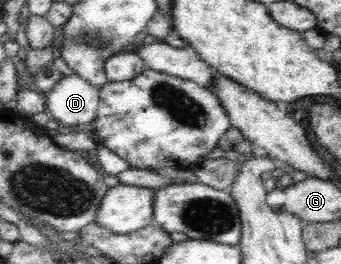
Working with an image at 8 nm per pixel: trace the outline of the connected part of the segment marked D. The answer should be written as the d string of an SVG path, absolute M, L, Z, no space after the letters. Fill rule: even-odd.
M77 74L63 75L45 98L50 118L64 126L90 126L95 122L99 89Z

